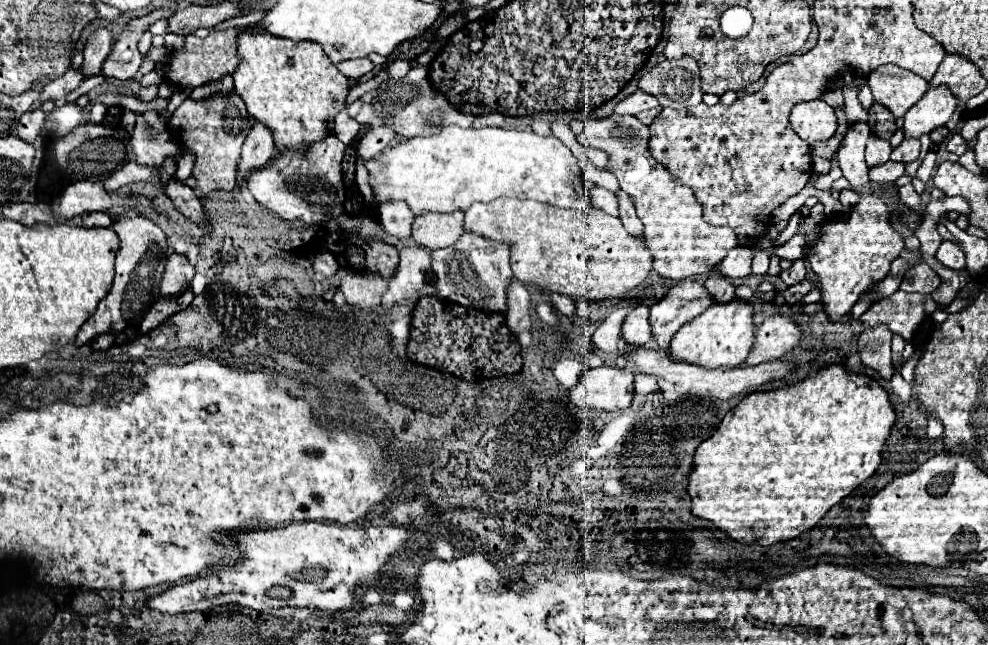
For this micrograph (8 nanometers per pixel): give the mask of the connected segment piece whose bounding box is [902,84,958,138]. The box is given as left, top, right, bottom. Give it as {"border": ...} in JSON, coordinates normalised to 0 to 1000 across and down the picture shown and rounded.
{"border":[[[939,133],[939,146],[935,146],[935,152],[931,152],[931,158],[927,158],[915,180],[915,211],[917,214],[931,214],[933,208],[941,208],[945,198],[955,195],[964,174],[968,171],[968,149],[964,143],[960,143],[957,133]]]}

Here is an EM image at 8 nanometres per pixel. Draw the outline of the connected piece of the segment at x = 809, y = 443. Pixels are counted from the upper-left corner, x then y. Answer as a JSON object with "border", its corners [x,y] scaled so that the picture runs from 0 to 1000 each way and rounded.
{"border":[[[842,564],[842,567],[834,567],[830,571],[824,583],[818,583],[814,589],[808,589],[802,598],[796,602],[785,602],[785,605],[777,605],[777,608],[761,608],[757,611],[753,620],[749,620],[749,626],[745,626],[729,654],[727,667],[713,682],[706,698],[702,701],[702,729],[698,732],[698,750],[696,750],[696,763],[700,772],[700,794],[709,803],[721,806],[729,822],[733,822],[739,834],[749,837],[749,840],[769,840],[771,847],[779,847],[785,843],[789,837],[800,837],[810,831],[814,822],[820,822],[828,812],[828,806],[844,784],[848,781],[854,769],[858,769],[864,757],[868,757],[877,741],[881,741],[887,726],[893,716],[893,691],[897,688],[901,667],[907,654],[907,636],[901,623],[899,608],[881,583],[870,580],[870,577],[860,577],[856,567],[852,564]]]}

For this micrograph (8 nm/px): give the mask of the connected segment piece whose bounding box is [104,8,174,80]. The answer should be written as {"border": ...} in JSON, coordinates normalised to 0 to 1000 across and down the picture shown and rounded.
{"border":[[[160,12],[148,25],[134,28],[128,43],[121,50],[121,59],[115,65],[113,81],[105,93],[105,118],[109,121],[121,121],[121,124],[132,124],[138,118],[142,99],[144,99],[144,84],[140,78],[140,62],[142,56],[162,28],[174,25],[174,12]]]}

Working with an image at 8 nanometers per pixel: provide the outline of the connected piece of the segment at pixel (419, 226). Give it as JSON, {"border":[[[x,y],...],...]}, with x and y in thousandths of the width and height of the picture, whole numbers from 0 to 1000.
{"border":[[[460,326],[457,332],[427,332],[419,338],[417,366],[421,378],[437,388],[457,381],[470,360],[470,329]]]}

